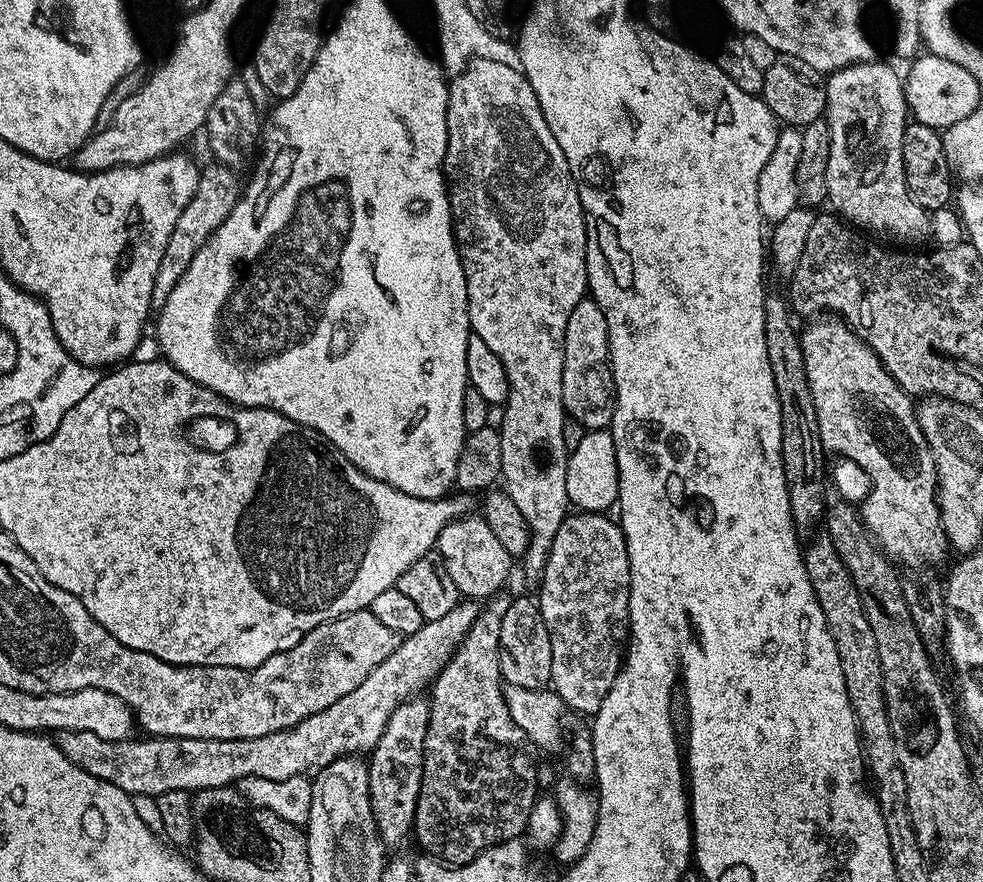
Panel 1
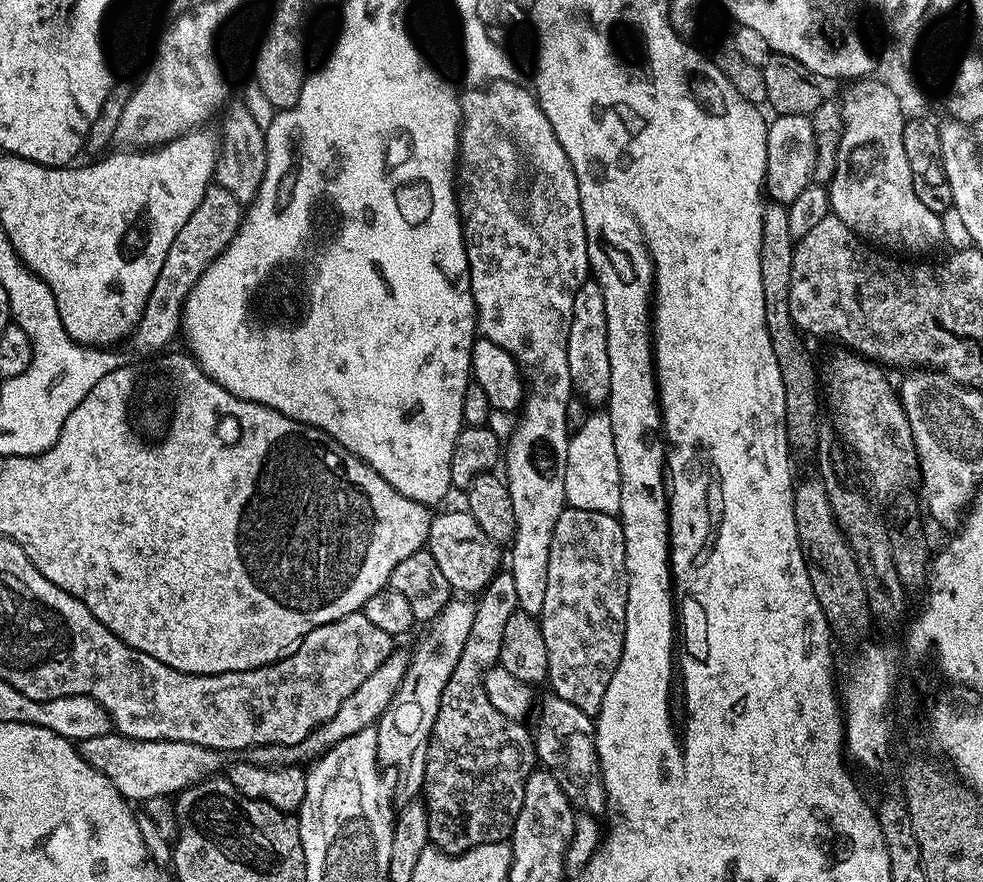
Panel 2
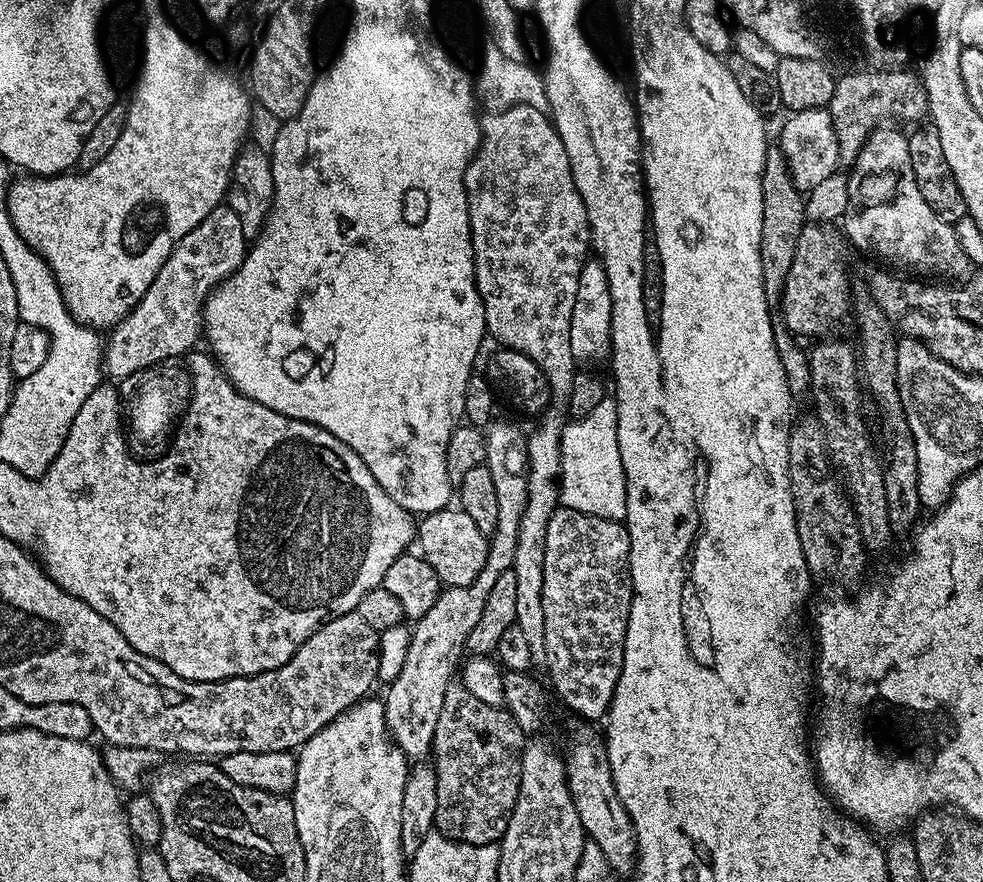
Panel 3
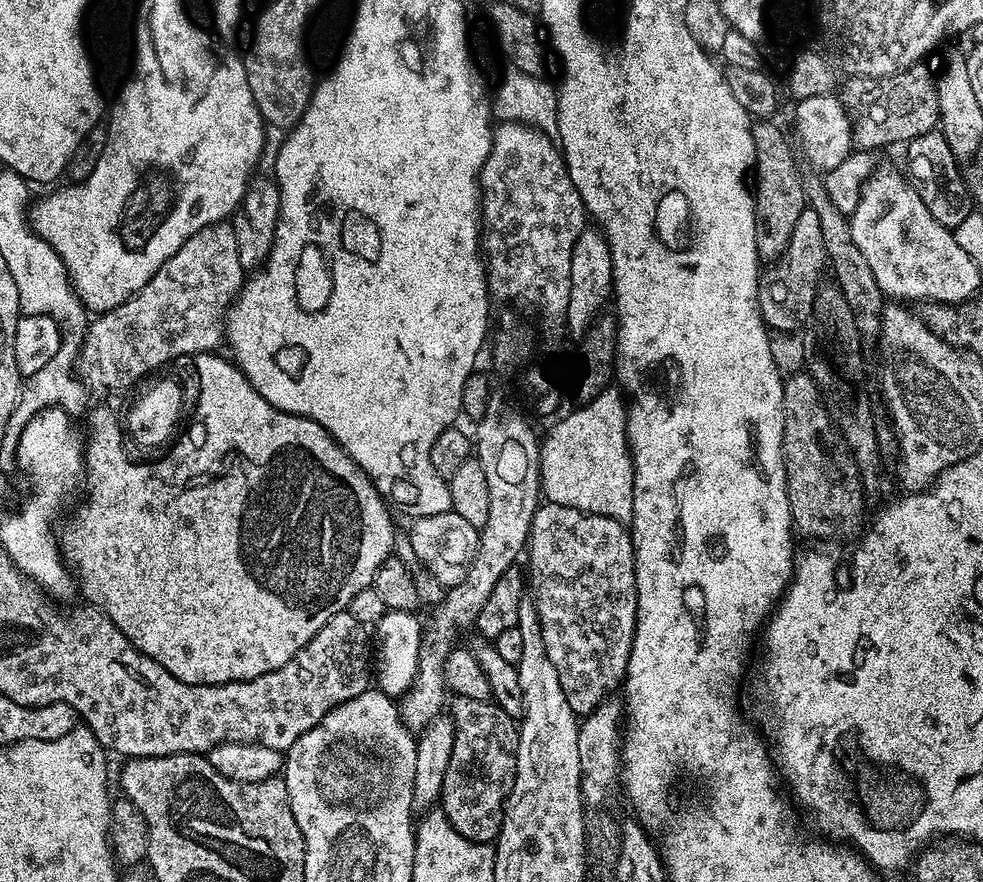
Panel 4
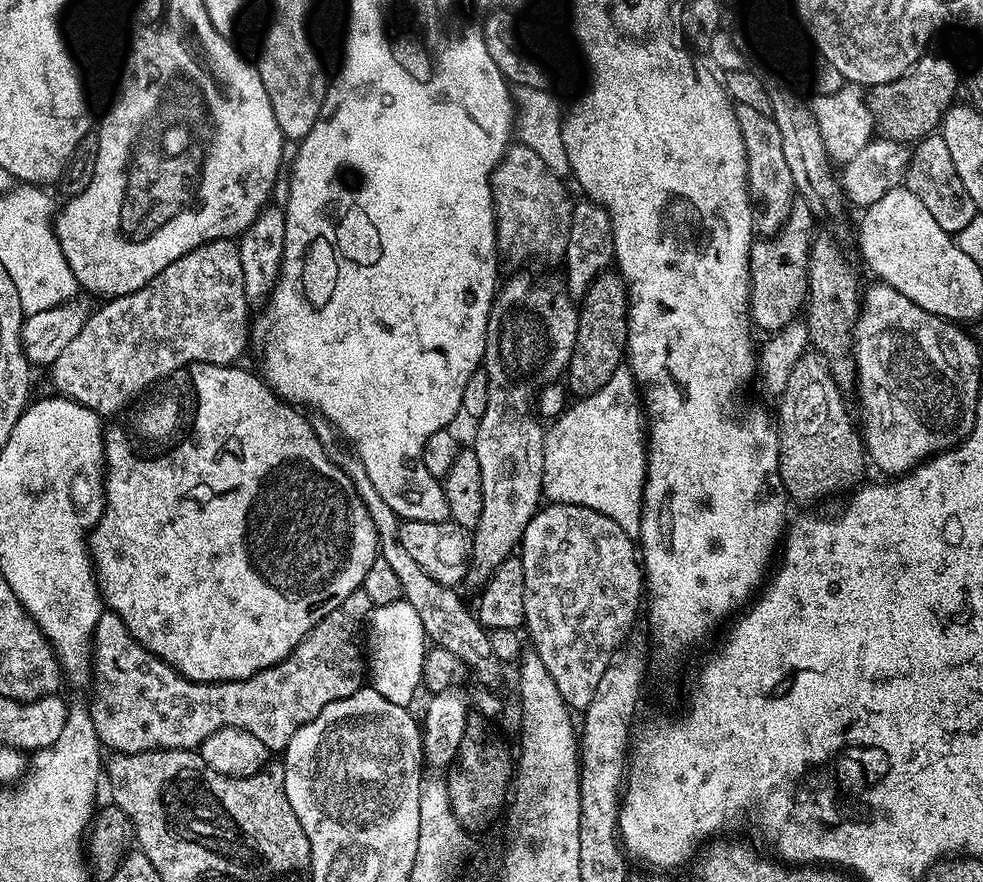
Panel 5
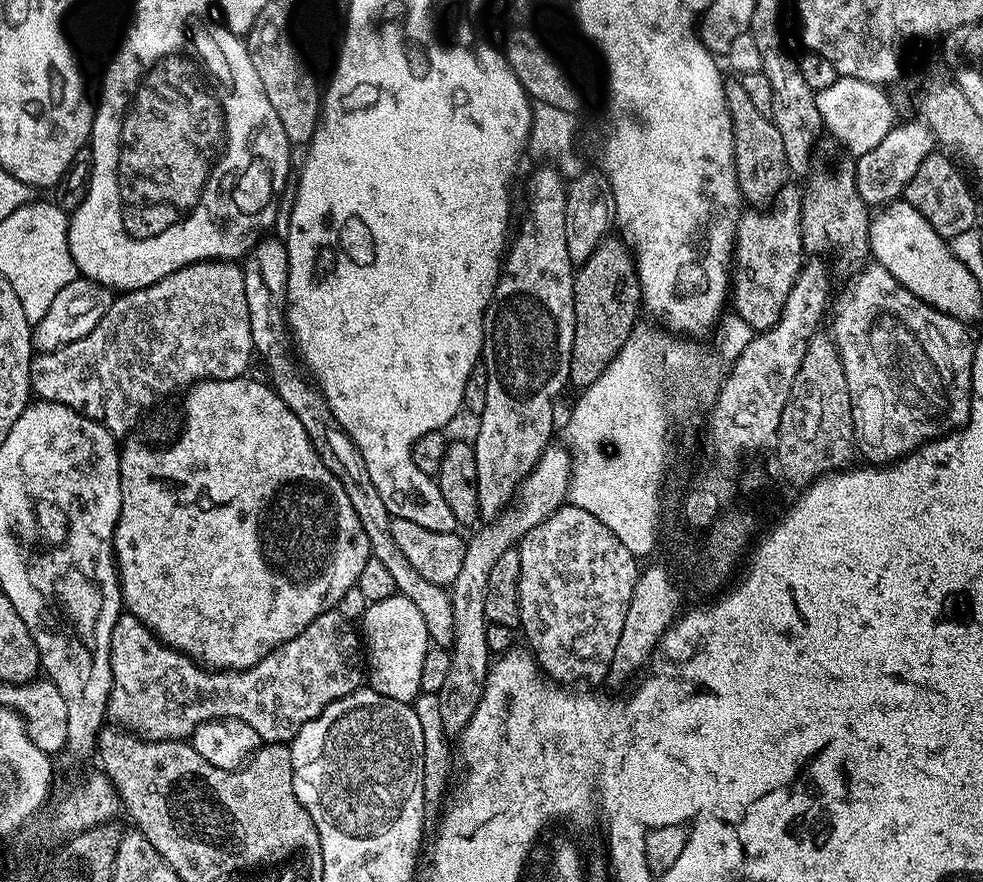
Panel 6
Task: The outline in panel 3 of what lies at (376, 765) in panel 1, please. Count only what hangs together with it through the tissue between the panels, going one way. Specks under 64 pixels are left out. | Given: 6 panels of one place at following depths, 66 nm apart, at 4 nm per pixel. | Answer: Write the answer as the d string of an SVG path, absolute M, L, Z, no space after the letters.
M499 418L493 419L484 432L486 456L484 464L490 470L490 478L494 478L494 495L498 498L498 522L488 536L488 557L486 566L478 573L478 578L470 582L470 586L445 587L441 591L438 602L422 614L422 618L415 621L411 629L410 650L406 650L406 662L402 664L402 674L394 678L387 685L388 693L382 696L384 717L388 732L392 735L392 743L397 744L404 751L409 761L420 762L432 751L434 730L438 730L438 714L442 714L442 698L446 698L446 690L457 675L462 664L470 638L470 630L478 623L478 617L486 607L486 597L490 595L491 588L502 574L511 572L514 562L514 550L518 550L518 526L522 522L522 510L526 506L528 497L528 442L525 433L519 432L512 424L507 424Z

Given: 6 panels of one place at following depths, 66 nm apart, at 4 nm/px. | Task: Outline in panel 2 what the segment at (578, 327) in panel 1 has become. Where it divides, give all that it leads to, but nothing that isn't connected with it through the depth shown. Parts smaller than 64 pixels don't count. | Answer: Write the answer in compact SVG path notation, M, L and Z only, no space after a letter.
M589 278L574 294L574 310L570 318L570 338L566 346L570 362L573 393L588 406L607 405L610 390L610 354L606 338L606 302L596 281Z

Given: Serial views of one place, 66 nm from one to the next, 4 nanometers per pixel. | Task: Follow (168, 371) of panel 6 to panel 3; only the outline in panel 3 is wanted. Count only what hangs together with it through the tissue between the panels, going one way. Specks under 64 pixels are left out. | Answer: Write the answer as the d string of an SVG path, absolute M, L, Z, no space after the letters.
M221 206L210 210L210 214L174 246L170 258L166 258L162 270L158 270L158 278L150 282L150 290L146 290L136 308L130 310L124 320L112 325L102 348L103 371L107 375L109 372L112 376L130 378L144 368L195 349L196 339L202 336L204 303L227 276L239 270L249 247L249 241L242 234L242 222L232 208Z

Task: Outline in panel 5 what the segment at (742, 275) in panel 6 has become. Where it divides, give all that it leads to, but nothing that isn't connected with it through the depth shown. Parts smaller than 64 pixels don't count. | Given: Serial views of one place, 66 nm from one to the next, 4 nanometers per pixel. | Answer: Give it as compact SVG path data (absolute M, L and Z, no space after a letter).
M797 199L780 231L774 236L757 239L752 245L748 259L748 273L750 274L748 310L753 325L759 331L761 328L766 332L765 334L782 331L787 324L795 321L801 315L802 309L805 307L808 299L808 255L812 249L814 233L817 231L817 229L815 230L816 224L818 225L818 220L813 216L810 206L805 200Z

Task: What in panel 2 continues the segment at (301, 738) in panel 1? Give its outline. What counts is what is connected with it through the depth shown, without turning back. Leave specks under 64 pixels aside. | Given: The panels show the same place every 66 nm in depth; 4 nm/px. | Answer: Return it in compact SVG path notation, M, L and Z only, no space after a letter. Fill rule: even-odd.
M392 651L386 658L386 662L382 662L382 666L378 666L378 670L374 670L374 674L370 674L370 678L366 678L366 682L362 682L362 686L358 686L358 690L354 690L354 694L350 694L350 698L346 698L346 702L342 702L342 706L338 706L338 714L334 714L334 718L330 718L325 724L320 724L302 742L271 744L270 746L253 748L250 752L250 758L255 764L304 766L321 756L328 748L333 748L338 742L342 742L342 738L350 738L354 734L358 734L363 728L373 727L386 710L386 706L390 706L390 702L406 674L409 659L410 656L407 651ZM115 730L98 738L79 741L78 747L82 758L86 758L86 762L90 762L94 770L98 770L98 774L106 774L106 778L114 782L114 786L129 802L143 802L159 796L168 798L179 794L199 780L215 777L222 760L221 753L206 746L173 740L135 740L129 736L121 736Z

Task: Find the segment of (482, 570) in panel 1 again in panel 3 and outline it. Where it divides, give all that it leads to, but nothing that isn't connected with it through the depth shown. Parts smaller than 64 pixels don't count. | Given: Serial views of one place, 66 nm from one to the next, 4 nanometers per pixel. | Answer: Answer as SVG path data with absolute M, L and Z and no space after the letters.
M449 506L429 512L419 521L415 539L420 540L419 555L424 557L430 566L434 566L434 574L438 574L441 585L453 588L454 586L470 586L482 566L486 566L488 557L488 536L478 530L478 525L470 519L470 514L460 511L459 507Z

